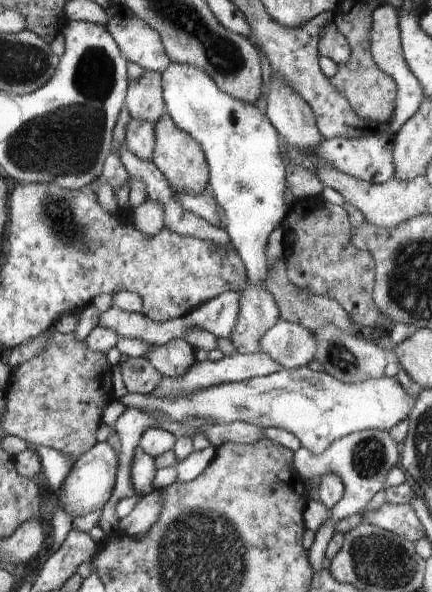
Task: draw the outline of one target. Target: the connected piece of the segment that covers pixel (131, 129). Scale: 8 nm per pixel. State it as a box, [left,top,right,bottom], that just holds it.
[125,119,155,161]

